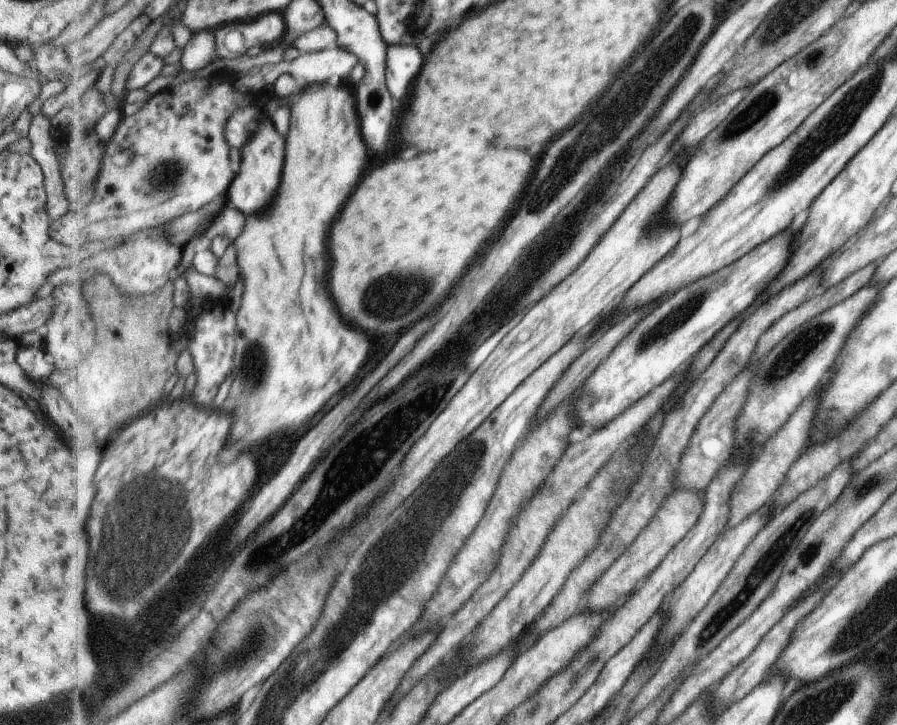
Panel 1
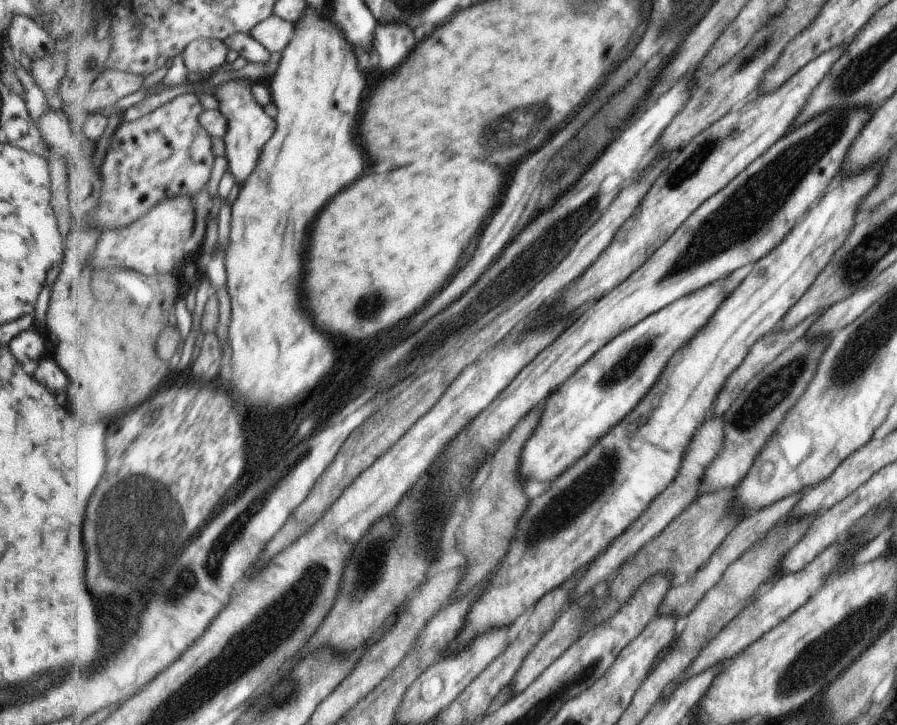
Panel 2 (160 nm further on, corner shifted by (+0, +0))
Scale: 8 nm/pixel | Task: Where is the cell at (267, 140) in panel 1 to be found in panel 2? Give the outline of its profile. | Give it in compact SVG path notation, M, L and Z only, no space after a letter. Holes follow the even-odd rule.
M239 78L221 83L216 87L217 109L228 120L228 129L224 140L225 156L228 159L227 166L233 176L237 176L237 180L241 184L245 184L249 174L255 170L257 158L261 156L265 144L269 142L269 138L275 134L275 128L277 128L275 120L269 118L265 114L265 110L261 108L261 104L255 100L251 86L249 80Z

